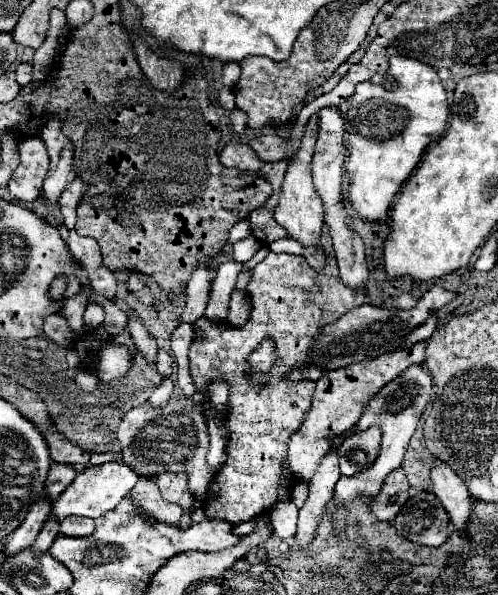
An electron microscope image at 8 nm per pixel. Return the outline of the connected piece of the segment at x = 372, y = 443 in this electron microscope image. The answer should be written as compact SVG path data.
M374 425L346 439L338 449L340 473L358 475L362 473L362 469L370 469L370 465L374 465L380 453L380 437L382 437L382 431Z

